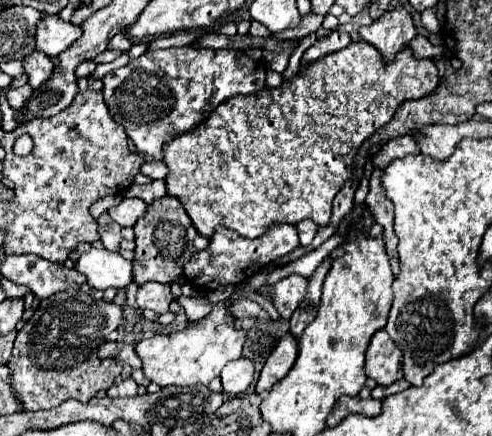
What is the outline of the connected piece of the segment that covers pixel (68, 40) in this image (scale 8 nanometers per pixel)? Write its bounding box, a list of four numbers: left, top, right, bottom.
[36,16,80,58]

